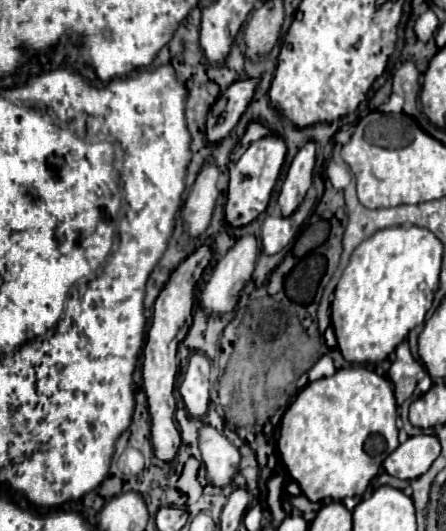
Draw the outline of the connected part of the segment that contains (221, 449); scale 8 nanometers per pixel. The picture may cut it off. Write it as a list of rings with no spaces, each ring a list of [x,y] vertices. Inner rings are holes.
[[[202,424],[198,430],[198,446],[208,472],[208,480],[214,486],[230,484],[240,464],[238,448],[210,424]]]

